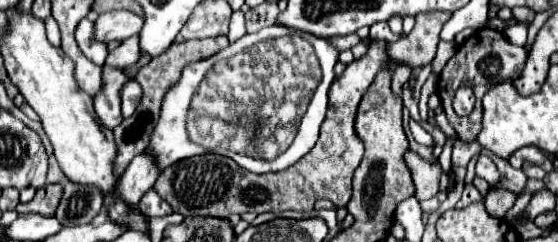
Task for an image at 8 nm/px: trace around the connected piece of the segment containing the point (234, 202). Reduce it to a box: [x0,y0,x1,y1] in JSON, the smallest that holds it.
[153,40,387,218]

